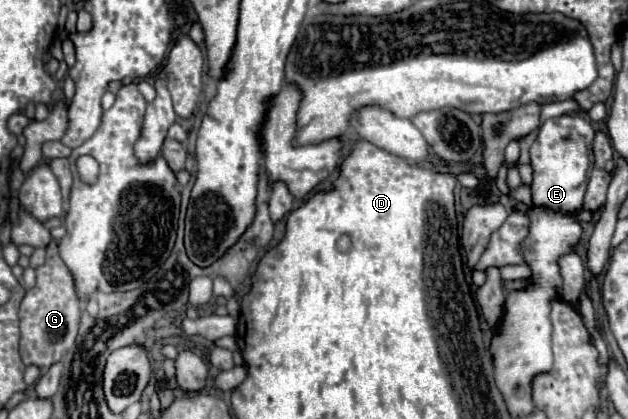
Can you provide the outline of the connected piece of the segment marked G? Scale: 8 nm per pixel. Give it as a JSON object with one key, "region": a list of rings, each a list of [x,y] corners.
{"region":[[[52,240],[46,248],[46,262],[40,268],[36,268],[34,290],[28,290],[20,302],[20,356],[22,356],[22,362],[26,366],[34,364],[38,368],[50,368],[52,364],[58,364],[62,360],[62,356],[66,354],[66,350],[72,348],[72,344],[76,340],[78,320],[80,320],[80,300],[76,298],[74,280],[58,254],[58,242]]]}

